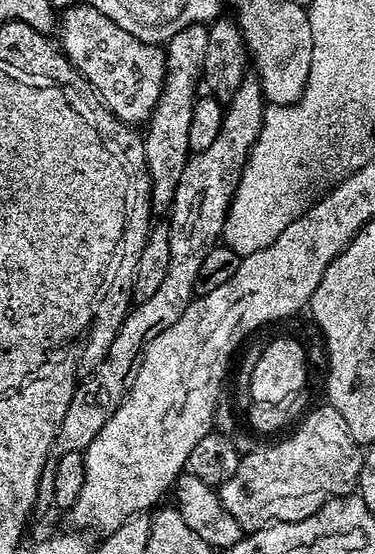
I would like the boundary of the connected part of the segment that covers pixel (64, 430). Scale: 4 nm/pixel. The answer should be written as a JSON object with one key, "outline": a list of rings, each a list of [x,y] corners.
{"outline":[[[252,74],[244,75],[242,86],[238,86],[234,98],[223,111],[216,140],[206,150],[189,155],[170,207],[170,264],[166,278],[148,301],[137,303],[129,311],[100,369],[77,383],[66,410],[66,418],[62,418],[62,426],[56,431],[54,448],[60,456],[84,452],[90,442],[94,442],[102,426],[110,422],[114,410],[118,410],[120,403],[128,397],[144,360],[144,347],[158,338],[162,330],[174,326],[174,322],[182,318],[188,303],[194,299],[198,270],[206,254],[210,254],[210,250],[217,247],[221,239],[228,208],[232,205],[232,195],[236,193],[240,175],[244,173],[248,156],[262,130],[265,107],[264,87],[260,85],[259,79]]]}

